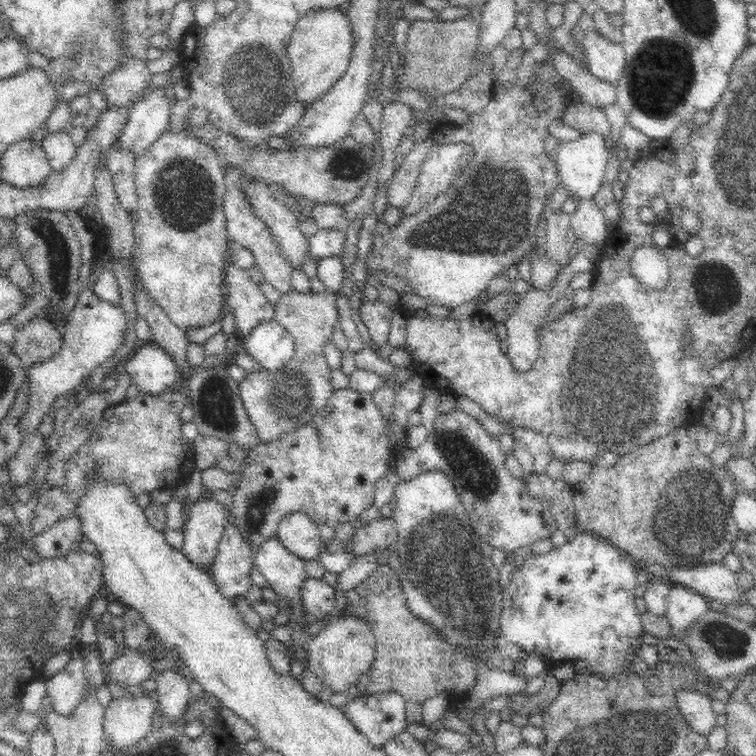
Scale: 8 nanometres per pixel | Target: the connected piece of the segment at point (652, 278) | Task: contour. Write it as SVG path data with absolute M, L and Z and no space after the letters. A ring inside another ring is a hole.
M638 248L632 256L630 269L643 285L652 289L661 289L669 275L667 258L659 248Z

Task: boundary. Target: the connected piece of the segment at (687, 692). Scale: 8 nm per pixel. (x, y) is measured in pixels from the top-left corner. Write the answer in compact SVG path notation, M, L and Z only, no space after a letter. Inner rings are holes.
M682 688L676 692L676 703L678 703L678 712L690 726L689 730L694 733L707 736L715 726L716 714L711 708L712 700L703 692L699 692L697 688Z

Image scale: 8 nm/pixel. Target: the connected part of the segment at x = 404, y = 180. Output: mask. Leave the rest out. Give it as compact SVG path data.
M416 143L406 155L392 180L391 190L387 195L387 207L402 211L408 204L417 186L417 176L420 176L424 167L424 144Z

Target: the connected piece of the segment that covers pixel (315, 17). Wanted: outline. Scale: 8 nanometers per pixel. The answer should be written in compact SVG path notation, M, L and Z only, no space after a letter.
M341 8L316 9L307 12L295 24L295 29L286 48L292 65L292 79L300 101L317 101L330 87L340 80L352 62L354 50L354 27L346 11Z

